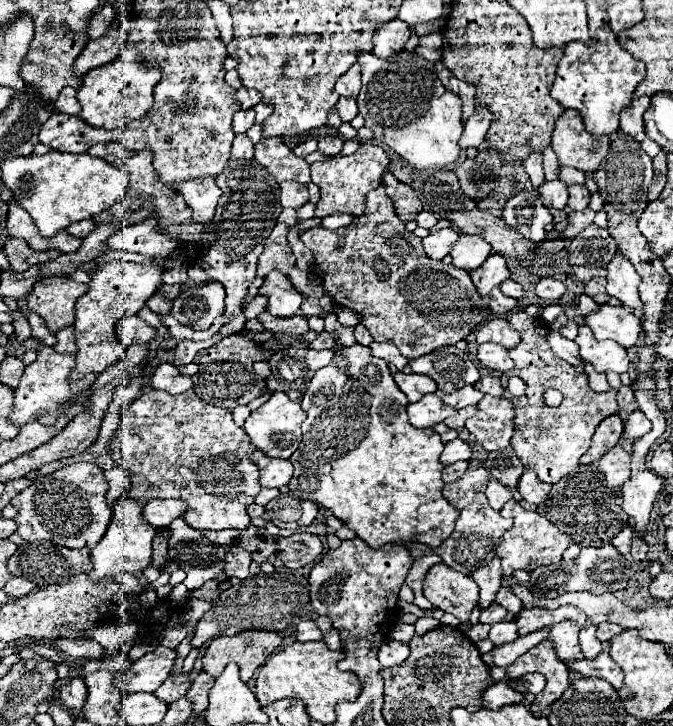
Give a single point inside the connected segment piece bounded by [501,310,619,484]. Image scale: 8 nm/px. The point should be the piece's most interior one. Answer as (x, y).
(550, 441)

